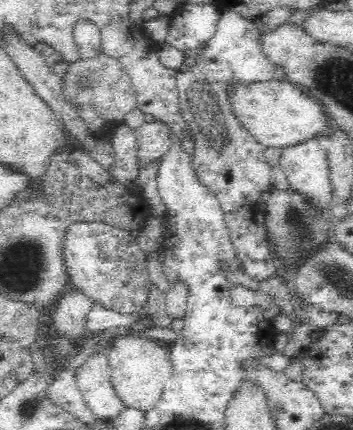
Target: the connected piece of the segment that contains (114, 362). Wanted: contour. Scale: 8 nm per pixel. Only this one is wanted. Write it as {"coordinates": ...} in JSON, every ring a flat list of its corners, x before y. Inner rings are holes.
{"coordinates":[[123,335,111,341,106,354,113,388,125,407,150,411,160,399,165,384,173,374,173,363,168,351,156,341,152,341,152,338]]}

